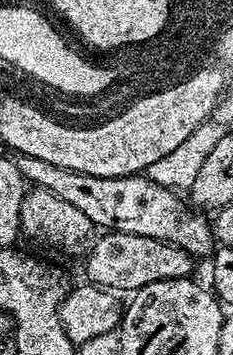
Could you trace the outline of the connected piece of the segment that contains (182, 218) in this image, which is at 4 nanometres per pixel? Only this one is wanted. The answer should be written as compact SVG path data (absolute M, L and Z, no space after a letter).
M18 156L17 161L22 179L27 185L47 188L52 194L64 198L64 202L76 206L76 210L84 210L84 214L88 214L90 221L99 229L156 238L166 244L175 244L195 258L209 257L216 247L211 221L202 217L205 215L192 210L191 205L184 200L182 204L178 197L181 195L174 188L159 183L149 175L96 178L52 166L52 162L44 162L41 158Z

